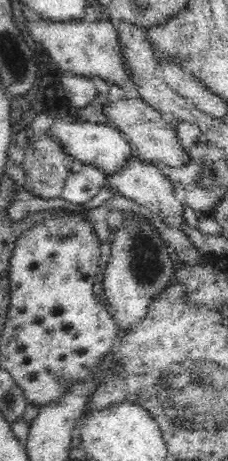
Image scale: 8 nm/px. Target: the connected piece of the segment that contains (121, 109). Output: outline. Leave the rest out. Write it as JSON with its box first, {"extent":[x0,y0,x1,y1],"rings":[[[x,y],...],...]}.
{"extent":[104,98,192,168],"rings":[[[124,98],[118,102],[108,102],[104,104],[104,113],[112,126],[116,126],[128,139],[133,147],[133,154],[142,160],[148,163],[162,162],[174,168],[182,168],[192,161],[192,155],[182,146],[180,131],[176,129],[176,124],[164,118],[159,110],[146,104],[142,98]]]}

